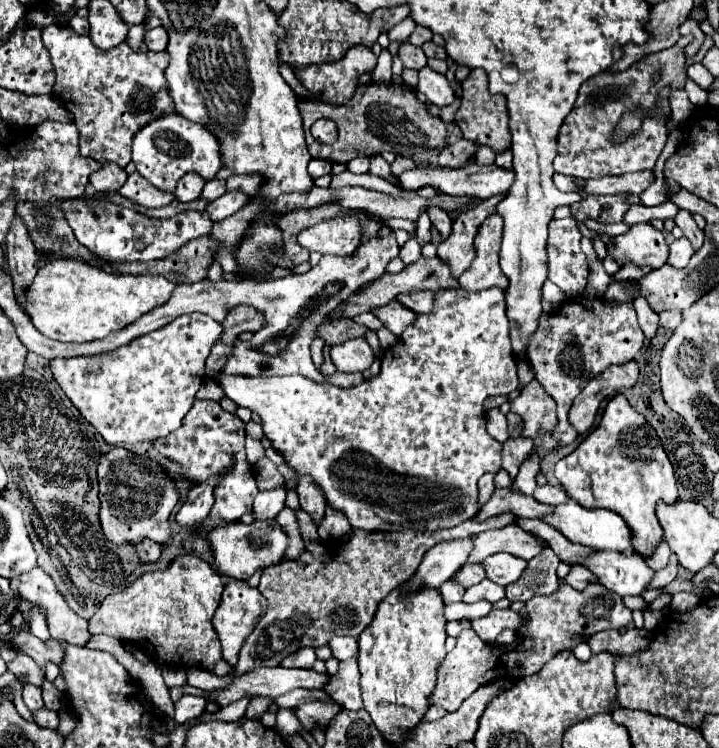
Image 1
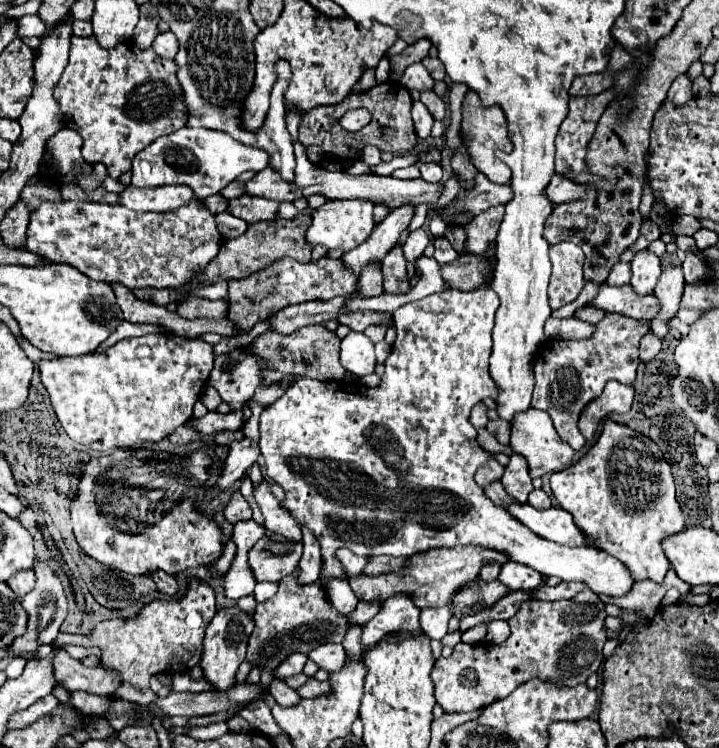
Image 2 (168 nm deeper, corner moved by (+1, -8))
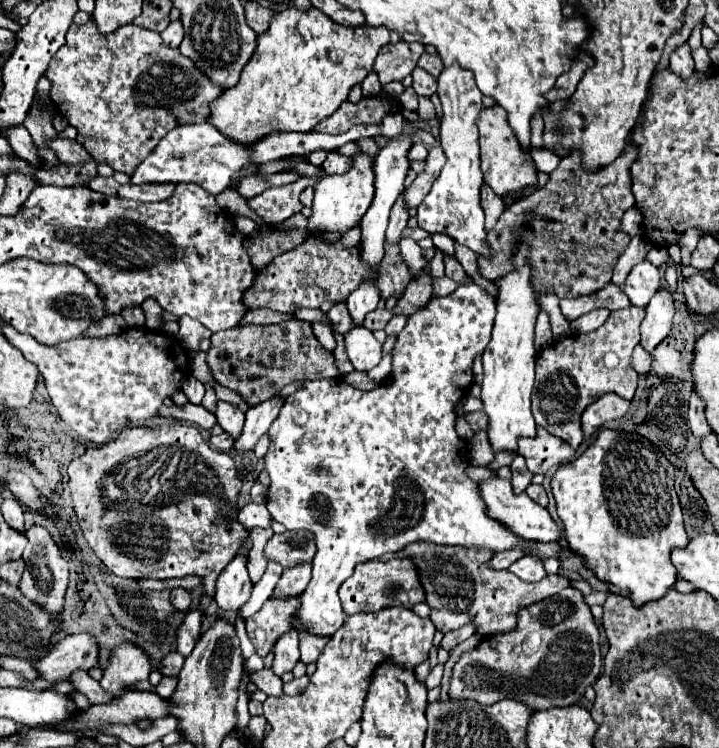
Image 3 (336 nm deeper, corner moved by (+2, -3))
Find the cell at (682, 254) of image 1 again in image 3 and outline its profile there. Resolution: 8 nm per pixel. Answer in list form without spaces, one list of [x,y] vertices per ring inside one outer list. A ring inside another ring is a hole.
[[[665,287],[653,295],[649,305],[645,307],[647,317],[641,323],[641,345],[651,353],[671,331],[673,315],[675,315],[675,297]]]

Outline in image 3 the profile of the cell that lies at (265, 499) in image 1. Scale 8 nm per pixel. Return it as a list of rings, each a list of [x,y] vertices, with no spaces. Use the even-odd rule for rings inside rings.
[[[241,545],[241,553],[223,569],[221,577],[217,577],[217,587],[215,587],[215,601],[221,609],[227,611],[239,611],[253,589],[249,571],[247,571],[247,559],[249,559],[249,549]]]

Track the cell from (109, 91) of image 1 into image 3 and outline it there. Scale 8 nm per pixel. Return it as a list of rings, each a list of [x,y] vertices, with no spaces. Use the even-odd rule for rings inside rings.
[[[93,21],[85,25],[71,25],[65,37],[65,45],[55,53],[45,75],[51,79],[51,101],[55,103],[61,117],[73,125],[79,135],[77,141],[95,157],[99,163],[111,165],[115,171],[133,173],[135,167],[153,151],[157,141],[175,129],[177,125],[205,123],[209,119],[209,103],[221,95],[221,87],[213,85],[191,59],[183,57],[179,49],[165,47],[159,33],[123,25],[121,29],[103,35]]]

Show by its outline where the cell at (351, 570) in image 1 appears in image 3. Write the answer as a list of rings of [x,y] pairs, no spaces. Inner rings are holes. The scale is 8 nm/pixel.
[[[301,595],[289,599],[271,597],[253,617],[247,619],[247,635],[255,645],[259,657],[265,657],[267,653],[273,651],[273,645],[277,643],[281,633],[297,629],[293,625],[293,617],[299,603],[301,603]]]

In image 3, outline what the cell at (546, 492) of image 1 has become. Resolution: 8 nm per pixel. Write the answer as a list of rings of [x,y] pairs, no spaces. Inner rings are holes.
[[[529,485],[527,487],[527,491],[525,491],[533,501],[537,501],[539,505],[547,505],[547,493],[545,493],[545,489],[543,489],[543,485]]]

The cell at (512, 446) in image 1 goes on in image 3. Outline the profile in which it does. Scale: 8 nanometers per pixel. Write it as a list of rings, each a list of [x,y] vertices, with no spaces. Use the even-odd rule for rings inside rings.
[[[517,455],[509,467],[511,467],[511,473],[513,473],[513,477],[511,477],[513,491],[515,491],[515,493],[523,493],[523,491],[527,489],[527,485],[531,483],[531,477],[533,477],[533,475],[529,473],[527,465],[525,465],[525,459],[523,459],[521,455]]]

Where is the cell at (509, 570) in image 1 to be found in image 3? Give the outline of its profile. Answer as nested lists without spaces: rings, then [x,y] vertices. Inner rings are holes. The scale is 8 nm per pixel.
[[[521,557],[517,559],[511,567],[509,567],[511,573],[515,573],[519,579],[523,581],[541,581],[547,573],[543,569],[543,563],[533,559],[533,557]]]

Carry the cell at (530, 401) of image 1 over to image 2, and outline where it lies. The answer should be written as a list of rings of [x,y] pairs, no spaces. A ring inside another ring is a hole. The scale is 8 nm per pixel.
[[[534,408],[514,416],[510,446],[516,454],[526,458],[532,478],[538,478],[538,476],[544,476],[544,474],[558,472],[558,470],[566,468],[572,462],[572,456],[574,456],[574,450],[566,442],[562,442],[562,438],[554,430],[554,424],[550,422],[550,416],[544,410],[534,410]]]

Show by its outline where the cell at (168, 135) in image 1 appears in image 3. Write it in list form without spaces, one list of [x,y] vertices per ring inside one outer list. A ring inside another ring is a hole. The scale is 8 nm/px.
[[[395,113],[393,117],[385,117],[381,121],[383,125],[357,125],[349,129],[343,135],[327,135],[327,133],[269,133],[263,139],[255,141],[253,145],[241,145],[225,135],[221,135],[219,129],[215,129],[209,123],[197,123],[197,125],[179,125],[177,129],[169,131],[159,145],[149,153],[141,165],[137,165],[135,173],[131,175],[131,183],[197,183],[211,195],[219,195],[223,189],[229,187],[231,177],[239,173],[249,163],[261,165],[267,161],[283,159],[289,155],[309,155],[313,151],[337,151],[347,141],[357,141],[361,137],[377,137],[379,133],[383,137],[395,137],[403,135],[403,115]]]

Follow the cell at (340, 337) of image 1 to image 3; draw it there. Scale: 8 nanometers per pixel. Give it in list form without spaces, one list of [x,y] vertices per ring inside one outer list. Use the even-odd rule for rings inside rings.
[[[289,319],[277,325],[233,327],[211,335],[207,363],[217,383],[239,391],[249,405],[275,397],[285,385],[301,379],[340,377],[335,357],[315,337],[313,325],[301,319]]]

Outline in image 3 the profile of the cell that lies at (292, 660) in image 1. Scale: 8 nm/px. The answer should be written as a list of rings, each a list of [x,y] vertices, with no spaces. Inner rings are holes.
[[[283,633],[277,641],[277,645],[273,647],[275,659],[273,659],[273,673],[275,675],[283,675],[287,671],[291,671],[295,667],[295,663],[299,661],[299,637],[297,633]]]

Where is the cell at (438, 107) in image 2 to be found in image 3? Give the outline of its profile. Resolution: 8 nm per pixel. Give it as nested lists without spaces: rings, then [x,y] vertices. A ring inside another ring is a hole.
[[[419,97],[419,107],[417,107],[417,113],[423,121],[429,121],[429,119],[435,119],[437,113],[435,113],[435,107],[431,103],[429,97]]]

